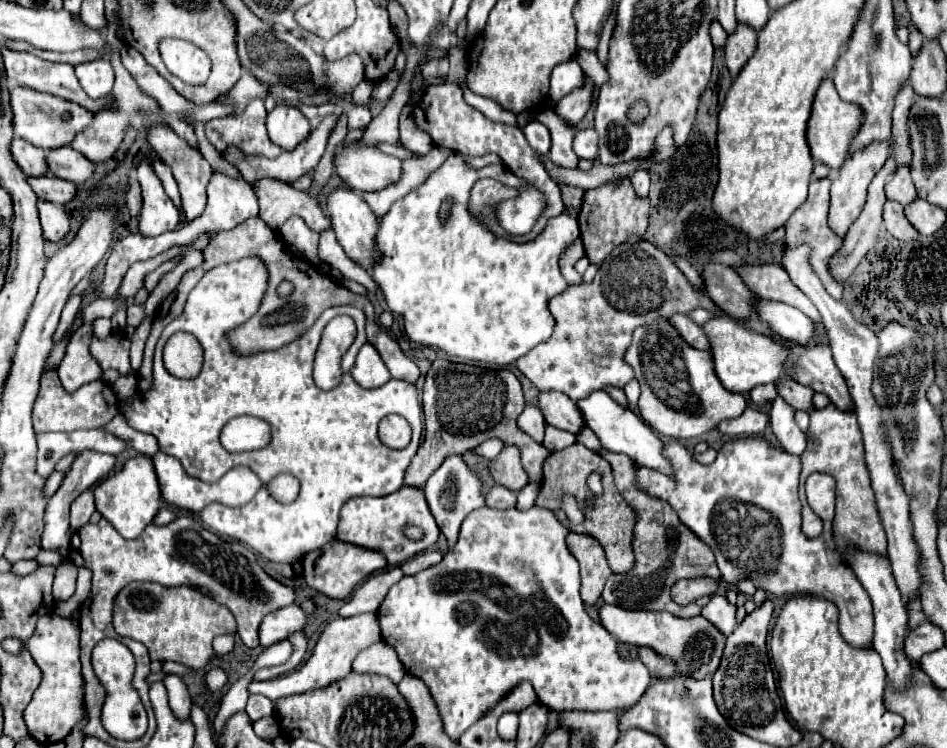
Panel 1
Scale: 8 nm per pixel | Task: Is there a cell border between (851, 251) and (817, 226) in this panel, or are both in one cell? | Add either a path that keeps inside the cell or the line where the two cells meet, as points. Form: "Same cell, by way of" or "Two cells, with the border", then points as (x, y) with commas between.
Two cells, with the border (843, 239), (842, 248), (830, 259), (830, 262), (828, 263), (830, 275), (832, 275), (832, 277), (836, 279), (836, 281), (839, 281), (843, 285)

